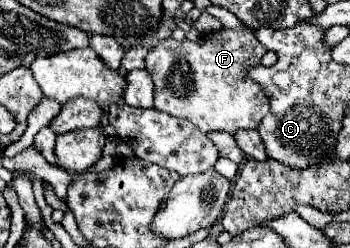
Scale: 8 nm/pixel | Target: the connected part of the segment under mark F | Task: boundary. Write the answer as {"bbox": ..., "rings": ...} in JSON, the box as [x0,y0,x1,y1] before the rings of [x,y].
{"bbox":[146,29,270,133],"rings":[[[220,29],[216,33],[204,35],[202,43],[194,43],[184,39],[182,43],[168,37],[160,41],[148,55],[146,55],[146,71],[152,75],[154,81],[154,107],[166,111],[174,117],[184,117],[194,123],[200,131],[228,131],[234,133],[238,129],[256,129],[264,115],[270,109],[268,97],[262,93],[260,85],[256,85],[250,77],[246,77],[246,67],[260,65],[262,55],[266,53],[264,45],[256,41],[252,29],[234,31],[234,29]]]}

